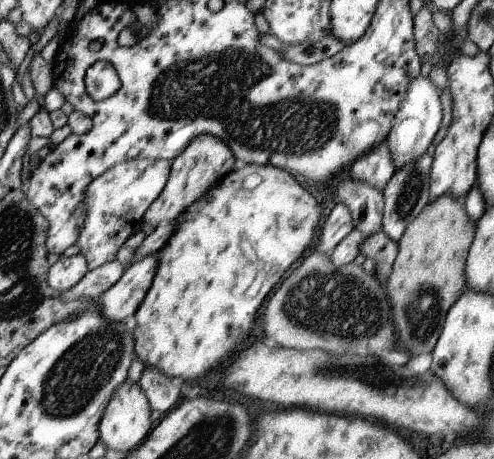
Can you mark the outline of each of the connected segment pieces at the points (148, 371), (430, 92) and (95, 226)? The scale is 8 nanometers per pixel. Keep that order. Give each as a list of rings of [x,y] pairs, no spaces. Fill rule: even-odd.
[[[145,366],[139,384],[150,400],[150,406],[164,416],[170,412],[182,392],[182,378],[170,378],[154,366]]]
[[[418,75],[418,78],[414,78],[408,84],[408,90],[400,104],[400,110],[394,116],[390,132],[386,137],[386,144],[390,150],[395,171],[410,162],[416,162],[432,144],[432,140],[440,128],[440,122],[442,122],[440,97],[438,88],[430,82],[429,76]]]
[[[132,159],[110,168],[101,177],[93,180],[86,189],[82,210],[86,212],[86,224],[75,242],[80,253],[88,259],[89,270],[98,269],[106,262],[116,259],[116,253],[134,234],[136,224],[144,218],[150,205],[165,190],[169,182],[170,161],[166,159]]]

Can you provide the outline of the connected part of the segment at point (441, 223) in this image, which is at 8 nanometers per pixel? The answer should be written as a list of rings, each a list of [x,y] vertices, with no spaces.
[[[440,196],[438,200],[424,207],[420,216],[408,225],[398,243],[398,252],[385,287],[389,303],[392,302],[392,318],[396,324],[396,332],[400,334],[398,340],[414,356],[432,352],[442,332],[448,311],[462,296],[462,291],[466,287],[464,266],[466,266],[470,245],[475,235],[475,224],[466,214],[464,204],[465,196],[460,196],[460,198]]]

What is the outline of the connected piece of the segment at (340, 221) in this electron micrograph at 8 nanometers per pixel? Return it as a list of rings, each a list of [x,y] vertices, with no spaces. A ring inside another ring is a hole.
[[[336,202],[322,226],[316,252],[330,256],[334,248],[354,229],[350,210],[344,203]]]

